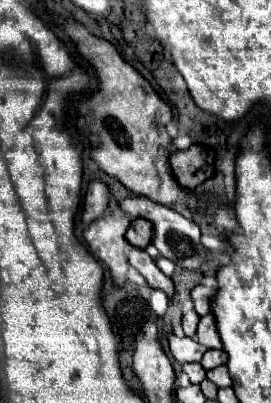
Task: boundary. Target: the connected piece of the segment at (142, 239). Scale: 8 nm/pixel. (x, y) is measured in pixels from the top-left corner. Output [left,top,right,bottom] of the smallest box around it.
[125,218,153,248]

